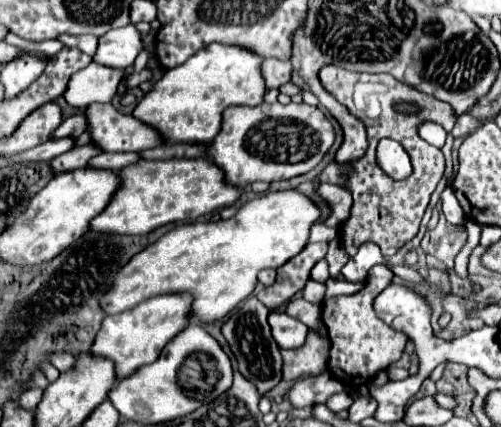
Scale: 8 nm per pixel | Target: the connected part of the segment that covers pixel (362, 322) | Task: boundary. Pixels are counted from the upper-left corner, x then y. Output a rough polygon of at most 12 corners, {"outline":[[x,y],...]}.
{"outline":[[369,271],[324,303],[328,371],[350,391],[396,363],[408,341],[372,309],[394,273]]}

